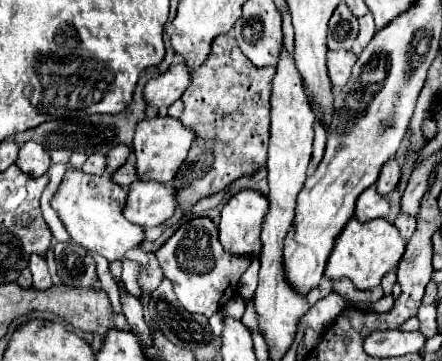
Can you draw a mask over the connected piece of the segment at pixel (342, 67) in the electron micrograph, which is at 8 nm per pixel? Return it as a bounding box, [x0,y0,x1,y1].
[327,51,355,87]

